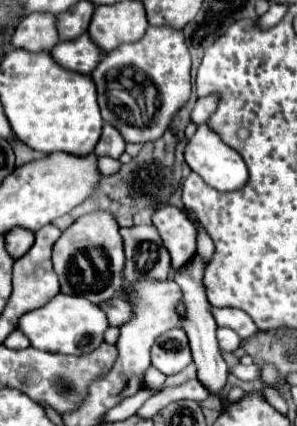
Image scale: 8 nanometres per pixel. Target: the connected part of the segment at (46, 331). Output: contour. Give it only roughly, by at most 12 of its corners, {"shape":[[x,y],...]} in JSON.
{"shape":[[55,295],[19,319],[31,347],[85,355],[101,345],[105,313]]}

